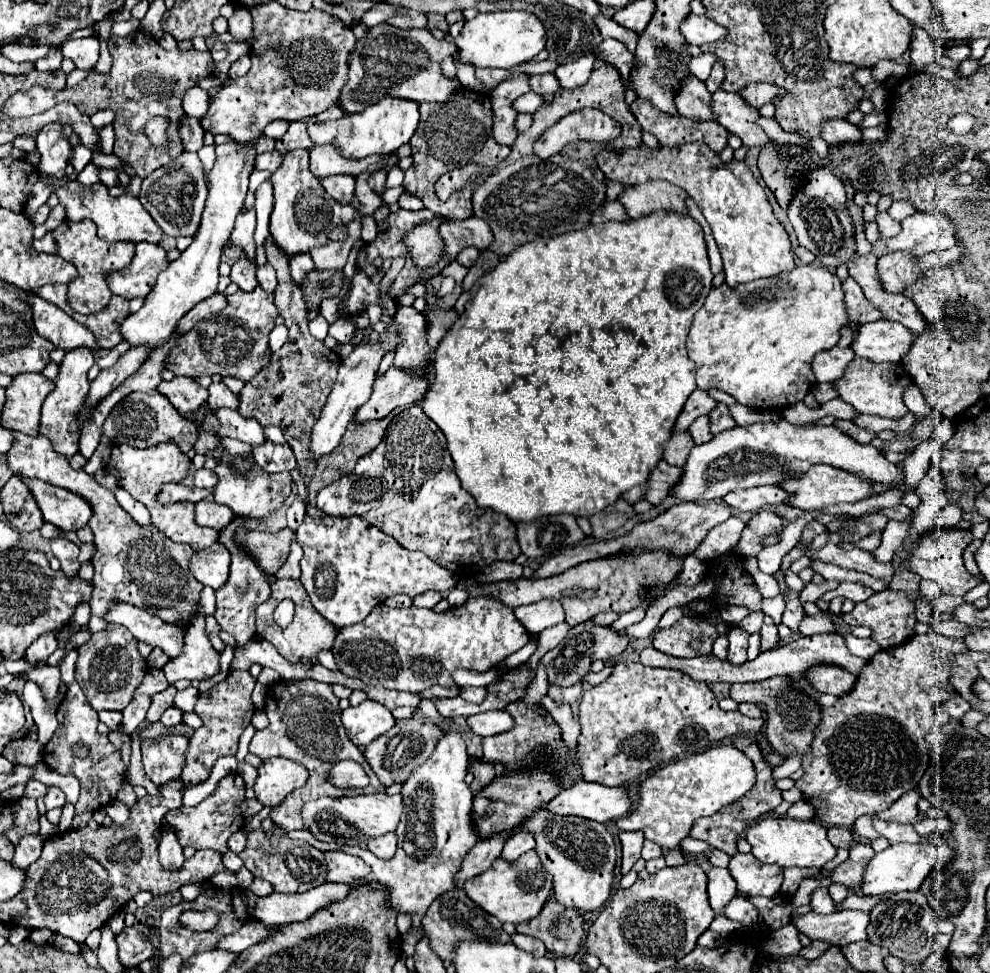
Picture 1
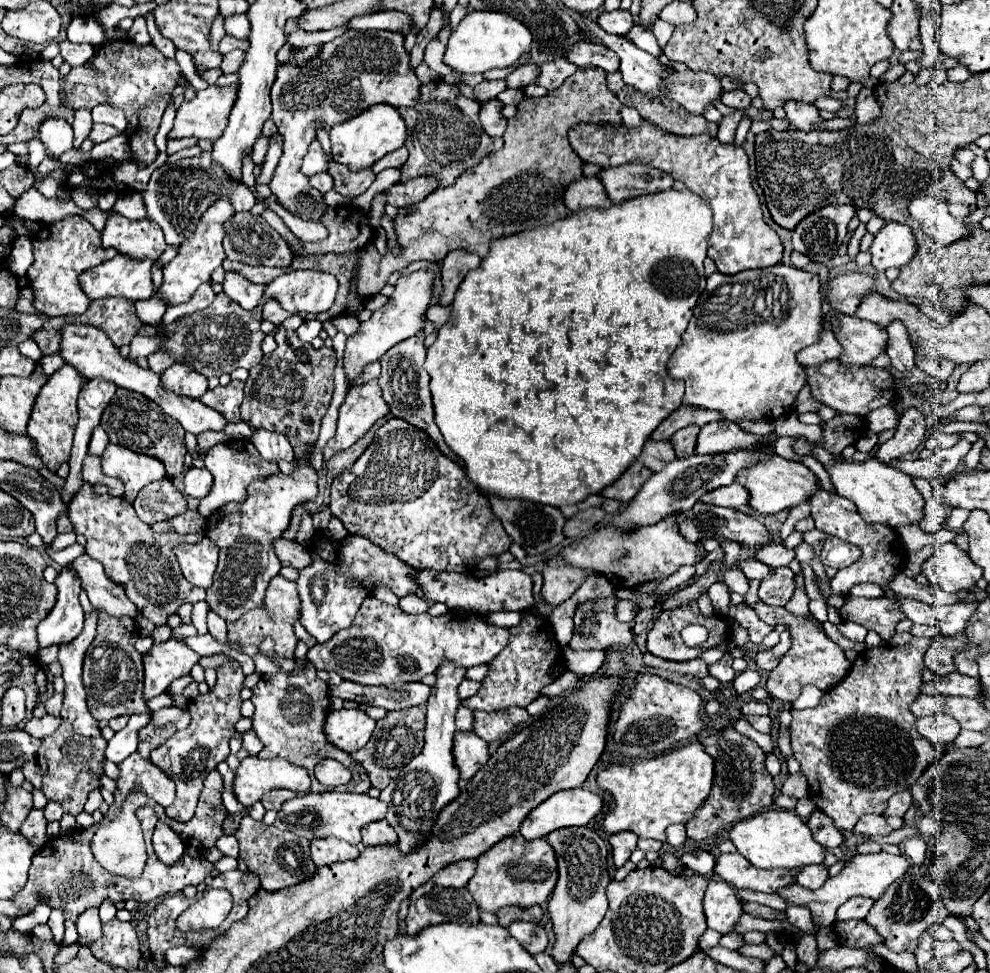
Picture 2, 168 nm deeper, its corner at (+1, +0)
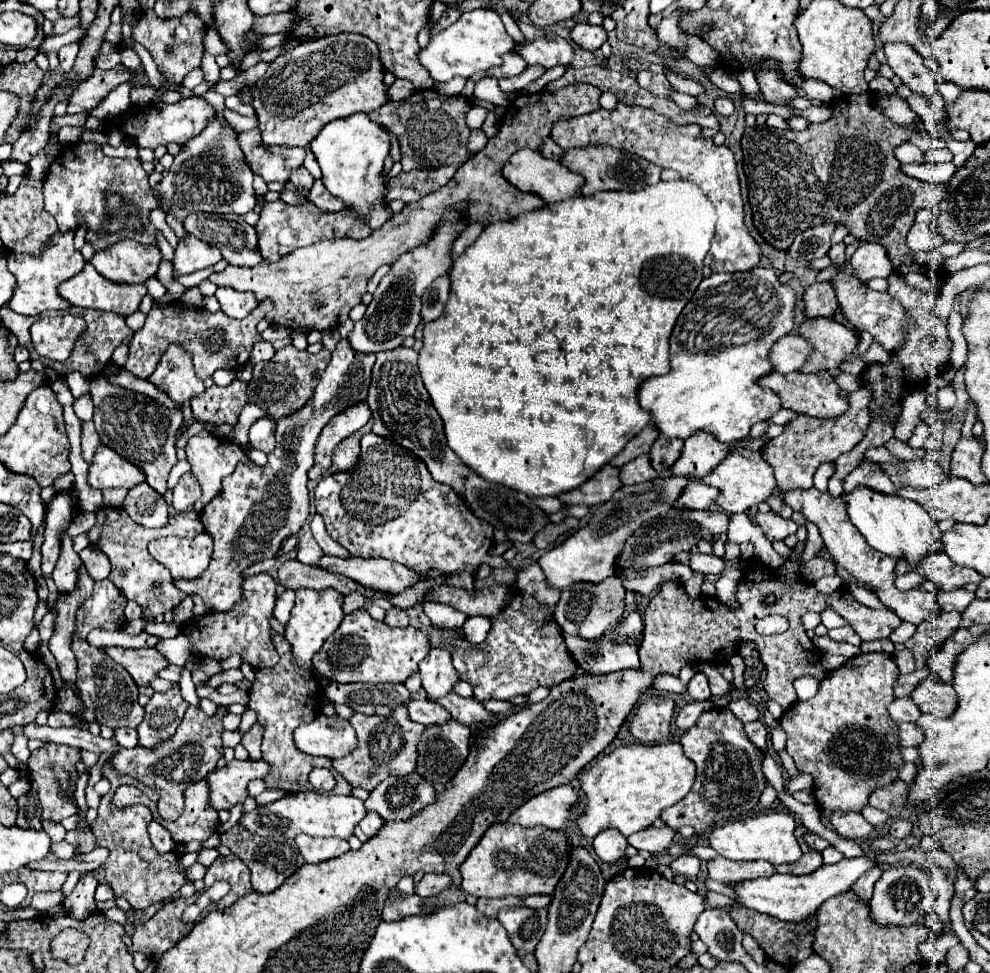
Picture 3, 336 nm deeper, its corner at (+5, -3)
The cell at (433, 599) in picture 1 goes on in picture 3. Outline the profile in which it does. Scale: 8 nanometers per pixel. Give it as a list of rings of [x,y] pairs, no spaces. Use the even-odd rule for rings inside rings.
[[[395,608],[393,612],[387,612],[385,620],[383,620],[387,626],[397,626],[397,628],[405,628],[409,624],[409,616],[405,610],[401,608]]]

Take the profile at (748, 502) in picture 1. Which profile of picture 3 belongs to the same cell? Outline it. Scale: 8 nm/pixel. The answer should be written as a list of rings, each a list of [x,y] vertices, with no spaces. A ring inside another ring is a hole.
[[[689,482],[681,496],[677,498],[677,502],[673,504],[675,508],[691,508],[691,510],[701,510],[701,508],[709,508],[709,504],[713,504],[713,500],[717,498],[717,490],[709,488],[707,484],[701,482]]]

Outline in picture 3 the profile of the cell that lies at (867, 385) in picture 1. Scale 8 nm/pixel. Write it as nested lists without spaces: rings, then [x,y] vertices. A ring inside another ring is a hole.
[[[789,372],[789,374],[767,374],[757,380],[759,386],[771,388],[779,398],[781,398],[781,408],[793,410],[797,414],[809,414],[815,418],[831,418],[831,416],[841,416],[847,408],[847,400],[839,396],[839,386],[829,372],[817,372],[817,374],[803,374],[803,372]]]

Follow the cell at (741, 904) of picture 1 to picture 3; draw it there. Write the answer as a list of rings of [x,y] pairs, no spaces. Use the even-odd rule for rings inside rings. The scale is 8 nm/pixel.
[[[879,864],[873,866],[869,872],[865,872],[865,874],[863,874],[855,884],[853,884],[855,894],[857,894],[859,898],[863,898],[863,900],[869,900],[871,894],[873,894],[873,886],[875,886],[875,882],[879,880],[881,874],[883,874],[883,870],[881,870]]]

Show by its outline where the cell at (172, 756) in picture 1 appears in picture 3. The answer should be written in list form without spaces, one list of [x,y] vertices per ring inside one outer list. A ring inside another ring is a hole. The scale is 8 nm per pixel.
[[[173,682],[167,692],[153,694],[145,706],[145,720],[137,726],[139,744],[151,748],[173,736],[187,706],[189,704],[183,700],[177,682]]]

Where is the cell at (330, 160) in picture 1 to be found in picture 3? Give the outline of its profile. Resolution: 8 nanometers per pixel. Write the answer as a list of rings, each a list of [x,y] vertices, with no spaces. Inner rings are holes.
[[[259,128],[239,134],[239,144],[249,160],[249,166],[257,176],[265,182],[287,182],[289,172],[299,168],[305,160],[305,148],[281,148],[281,146],[265,146],[261,142]]]

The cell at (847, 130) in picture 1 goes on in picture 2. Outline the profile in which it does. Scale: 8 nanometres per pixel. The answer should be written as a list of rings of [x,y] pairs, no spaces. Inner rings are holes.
[[[789,101],[785,105],[787,119],[799,129],[799,131],[817,131],[817,125],[821,125],[825,119],[819,115],[815,105],[801,105],[797,101]]]

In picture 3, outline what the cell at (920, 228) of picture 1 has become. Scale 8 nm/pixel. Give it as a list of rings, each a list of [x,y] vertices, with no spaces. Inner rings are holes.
[[[861,244],[851,256],[849,266],[853,268],[855,278],[861,282],[871,278],[887,278],[893,272],[889,258],[885,256],[885,248],[879,244]]]

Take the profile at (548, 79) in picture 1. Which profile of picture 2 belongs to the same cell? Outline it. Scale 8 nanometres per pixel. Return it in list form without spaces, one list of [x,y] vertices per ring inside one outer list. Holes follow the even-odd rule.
[[[521,65],[517,67],[505,81],[511,89],[523,89],[527,85],[535,85],[539,79],[539,67],[537,65]]]

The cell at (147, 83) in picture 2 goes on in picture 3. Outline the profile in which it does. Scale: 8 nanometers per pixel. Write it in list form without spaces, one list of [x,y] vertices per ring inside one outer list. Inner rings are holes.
[[[119,64],[111,70],[95,68],[93,76],[89,76],[89,80],[81,82],[73,90],[73,96],[69,100],[69,114],[93,110],[113,88],[117,88],[119,84],[123,84],[127,80],[129,80],[129,70],[123,64]]]

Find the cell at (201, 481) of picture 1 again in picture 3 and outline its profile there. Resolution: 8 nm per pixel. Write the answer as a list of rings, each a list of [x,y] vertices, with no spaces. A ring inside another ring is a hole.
[[[187,472],[187,474],[181,476],[177,486],[173,488],[173,502],[171,502],[171,506],[177,512],[185,512],[185,510],[193,508],[197,496],[201,496],[199,492],[201,492],[201,488],[197,484],[197,478],[191,472]]]

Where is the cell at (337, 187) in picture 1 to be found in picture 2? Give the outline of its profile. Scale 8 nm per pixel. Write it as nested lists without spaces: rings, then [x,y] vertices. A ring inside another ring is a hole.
[[[319,173],[319,175],[313,175],[311,177],[311,185],[315,189],[319,189],[321,193],[327,193],[333,189],[333,177],[329,173]]]

